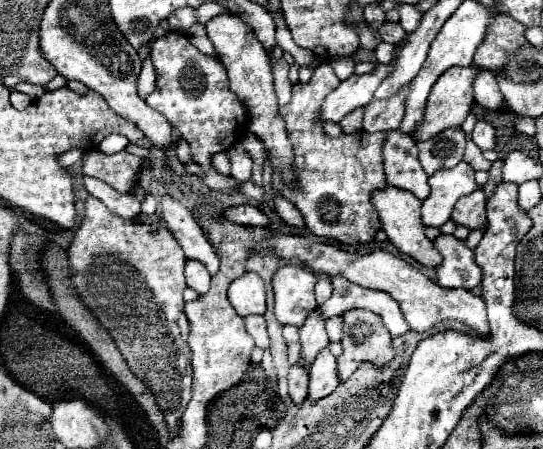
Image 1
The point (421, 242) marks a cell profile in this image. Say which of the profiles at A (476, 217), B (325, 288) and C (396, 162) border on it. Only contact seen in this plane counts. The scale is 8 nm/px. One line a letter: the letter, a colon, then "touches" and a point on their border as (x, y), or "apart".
A: apart
B: apart
C: touches (405, 189)

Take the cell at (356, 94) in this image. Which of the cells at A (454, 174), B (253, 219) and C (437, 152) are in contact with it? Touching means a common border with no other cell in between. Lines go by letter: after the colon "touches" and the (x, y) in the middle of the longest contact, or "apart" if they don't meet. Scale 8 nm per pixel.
A: apart
B: apart
C: apart

